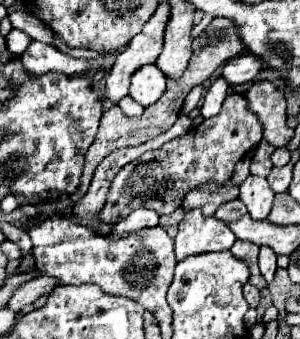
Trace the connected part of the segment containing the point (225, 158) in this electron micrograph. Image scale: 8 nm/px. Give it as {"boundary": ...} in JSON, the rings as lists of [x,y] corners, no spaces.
{"boundary":[[[229,94],[225,98],[223,108],[221,108],[221,112],[217,116],[213,116],[213,118],[205,120],[203,124],[195,126],[185,136],[167,142],[163,148],[153,150],[153,152],[145,152],[141,158],[137,158],[137,160],[129,162],[127,166],[123,166],[121,172],[111,182],[111,188],[107,192],[107,202],[105,202],[103,210],[99,212],[99,222],[101,224],[117,224],[119,220],[127,218],[137,208],[151,208],[157,214],[171,214],[171,212],[175,212],[181,206],[183,196],[189,190],[199,188],[199,186],[203,186],[207,182],[225,184],[233,176],[235,164],[243,156],[247,156],[261,142],[261,138],[263,138],[263,126],[259,124],[255,114],[247,110],[247,100],[241,94]]]}

